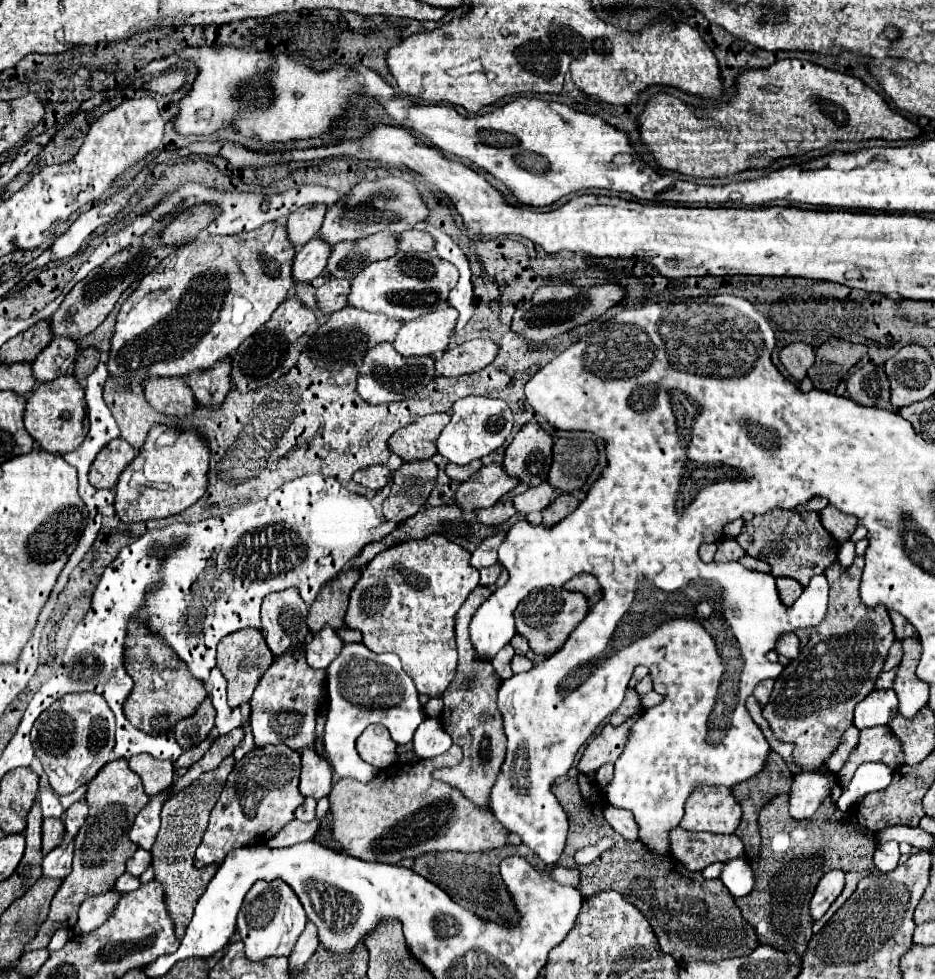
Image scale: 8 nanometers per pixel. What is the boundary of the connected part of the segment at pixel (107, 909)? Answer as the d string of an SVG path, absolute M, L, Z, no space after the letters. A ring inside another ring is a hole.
M109 891L105 895L89 897L79 909L79 921L73 927L73 933L75 935L89 935L97 927L101 927L107 921L109 913L113 911L117 899L119 899L119 891Z

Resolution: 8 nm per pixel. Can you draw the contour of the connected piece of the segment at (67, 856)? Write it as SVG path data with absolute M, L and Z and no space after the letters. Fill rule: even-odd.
M73 843L59 845L45 855L43 875L49 879L65 879L71 871L71 861L73 861Z

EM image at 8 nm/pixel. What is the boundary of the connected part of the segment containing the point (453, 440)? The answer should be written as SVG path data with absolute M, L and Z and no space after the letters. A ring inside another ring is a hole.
M463 397L451 407L451 421L445 425L437 439L437 453L457 465L467 465L473 459L483 459L485 455L499 449L513 427L513 415L505 401L489 397Z

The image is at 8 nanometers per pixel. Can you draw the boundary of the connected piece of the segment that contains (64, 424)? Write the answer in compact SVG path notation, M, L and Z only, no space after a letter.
M63 375L49 383L39 383L31 393L31 397L27 399L25 429L39 443L39 447L49 453L65 455L77 449L87 437L87 429L89 429L87 403L81 383L73 375Z

